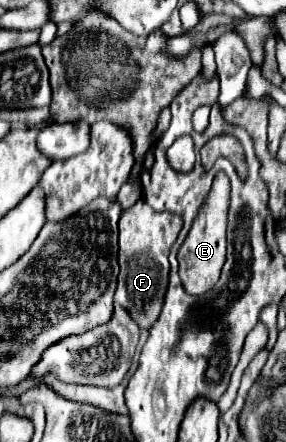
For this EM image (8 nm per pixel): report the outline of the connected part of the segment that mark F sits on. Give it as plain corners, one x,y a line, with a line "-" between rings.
137,201
133,207
121,213
119,219
119,283
115,291
115,303
123,305
141,329
151,329
169,283
169,251
181,231
181,217
173,213
157,213
145,201

